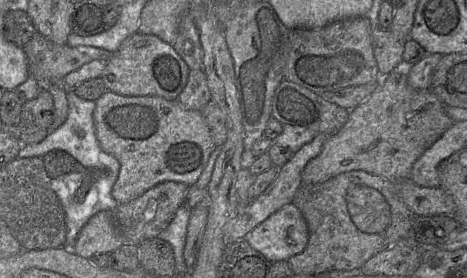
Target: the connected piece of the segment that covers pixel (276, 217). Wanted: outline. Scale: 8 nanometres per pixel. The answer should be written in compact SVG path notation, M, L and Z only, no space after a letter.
M291 202L271 214L245 237L270 262L288 261L301 253L309 239L305 218Z

